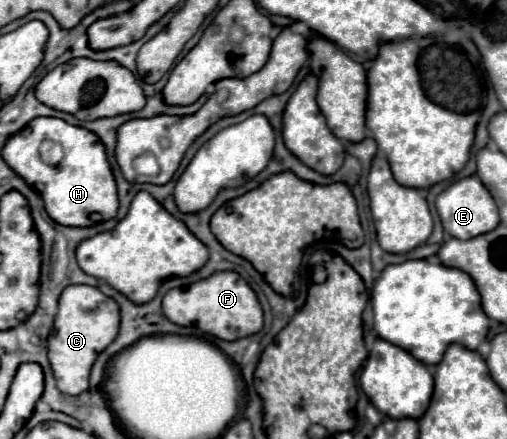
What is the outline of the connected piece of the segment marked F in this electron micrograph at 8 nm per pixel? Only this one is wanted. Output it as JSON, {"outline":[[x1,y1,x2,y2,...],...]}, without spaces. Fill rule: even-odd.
{"outline":[[234,271,214,273,208,279,192,283,188,289,172,289,162,299,164,315,180,327,198,327,200,331,224,341,236,341,262,329,262,307,250,285]]}

